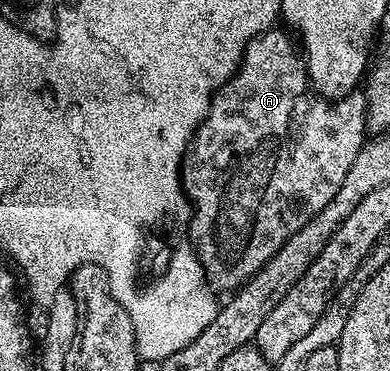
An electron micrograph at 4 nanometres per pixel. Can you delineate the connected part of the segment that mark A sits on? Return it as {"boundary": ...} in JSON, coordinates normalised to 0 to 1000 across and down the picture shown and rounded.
{"boundary":[[[703,73],[633,116],[618,178],[549,256],[536,305],[472,415],[464,507],[492,563],[482,647],[526,725],[538,771],[559,782],[615,779],[679,720],[746,633],[764,628],[859,536],[879,477],[900,461],[900,439],[910,439],[941,377],[933,248],[826,267],[797,237],[792,191],[749,108],[728,75]]]}

